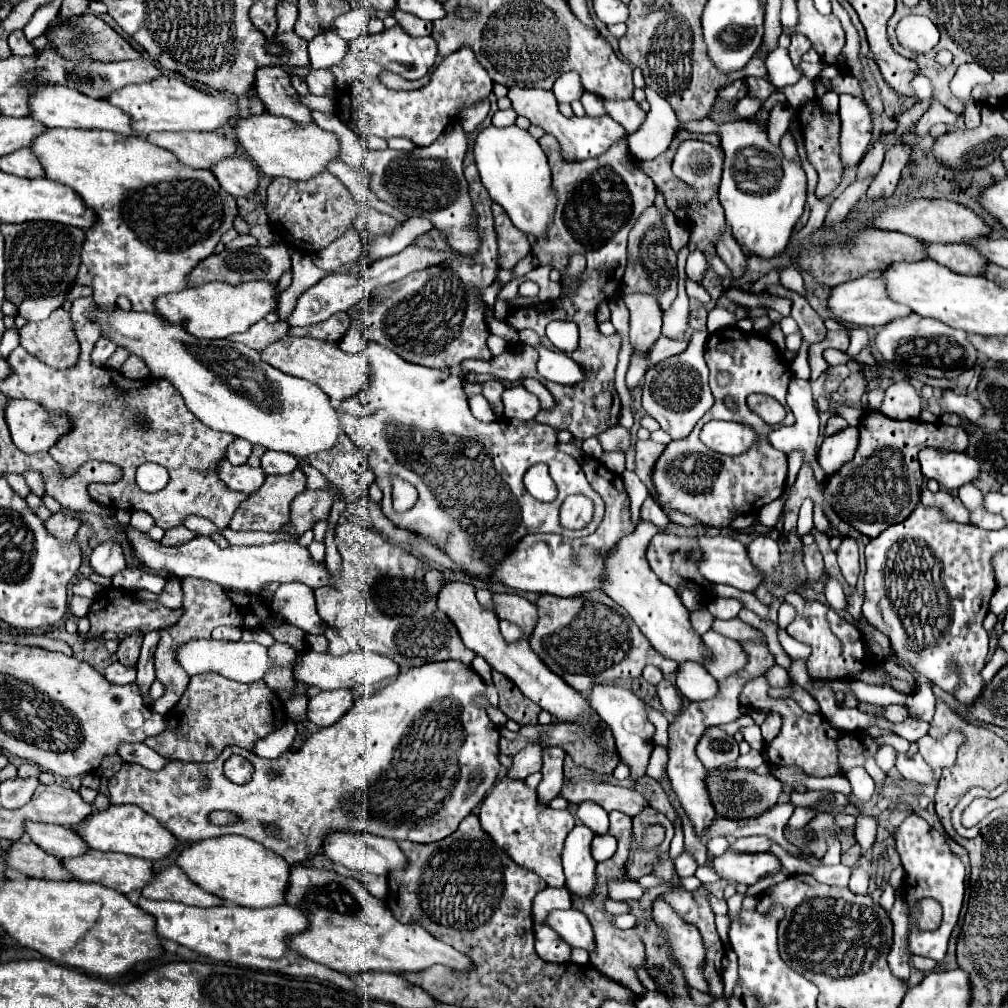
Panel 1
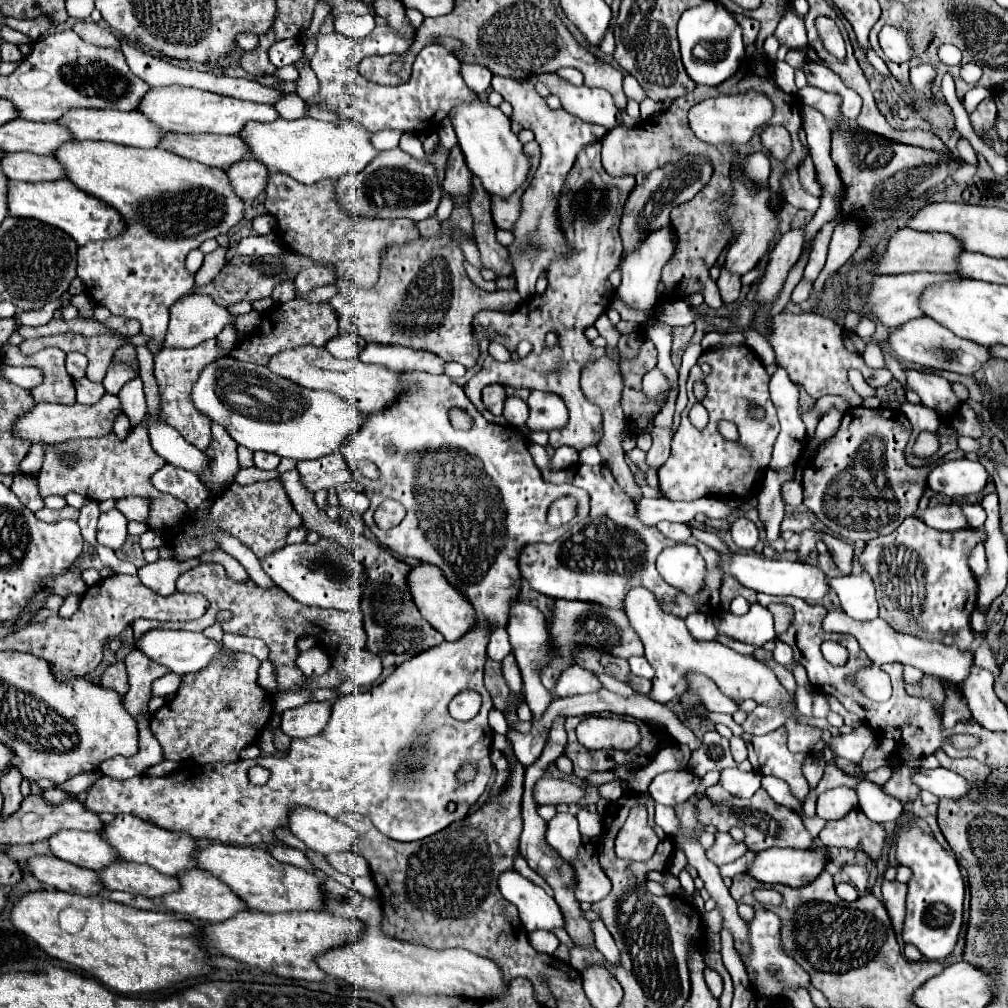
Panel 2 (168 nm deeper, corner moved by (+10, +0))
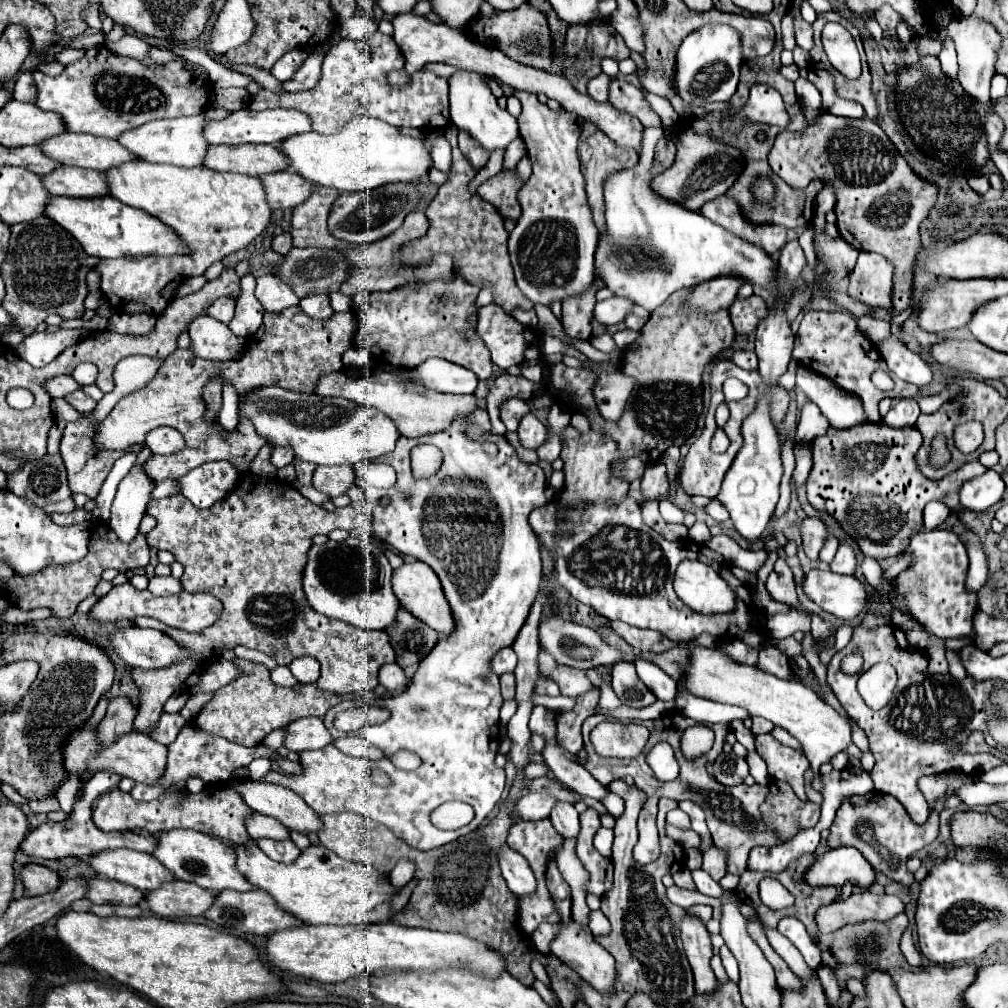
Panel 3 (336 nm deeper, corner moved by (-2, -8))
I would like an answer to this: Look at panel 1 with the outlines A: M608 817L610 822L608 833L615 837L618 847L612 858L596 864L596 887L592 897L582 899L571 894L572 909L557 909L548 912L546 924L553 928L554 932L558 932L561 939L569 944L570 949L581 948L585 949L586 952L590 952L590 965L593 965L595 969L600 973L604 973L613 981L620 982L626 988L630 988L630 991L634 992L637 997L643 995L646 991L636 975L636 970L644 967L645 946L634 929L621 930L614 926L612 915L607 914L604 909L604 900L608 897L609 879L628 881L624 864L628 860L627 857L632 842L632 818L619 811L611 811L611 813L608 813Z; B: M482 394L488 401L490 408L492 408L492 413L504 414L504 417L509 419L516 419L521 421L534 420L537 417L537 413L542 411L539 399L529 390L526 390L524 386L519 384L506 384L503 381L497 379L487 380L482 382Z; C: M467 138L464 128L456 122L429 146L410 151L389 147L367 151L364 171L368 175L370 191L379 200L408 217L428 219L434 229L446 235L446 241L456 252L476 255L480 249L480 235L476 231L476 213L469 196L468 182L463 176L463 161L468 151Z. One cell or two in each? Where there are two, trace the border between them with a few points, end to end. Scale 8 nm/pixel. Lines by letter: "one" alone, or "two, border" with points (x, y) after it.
A: two, border (572, 909), (578, 909), (592, 927), (594, 946), (590, 953)
B: two, border (508, 385), (501, 393), (504, 413)
C: one

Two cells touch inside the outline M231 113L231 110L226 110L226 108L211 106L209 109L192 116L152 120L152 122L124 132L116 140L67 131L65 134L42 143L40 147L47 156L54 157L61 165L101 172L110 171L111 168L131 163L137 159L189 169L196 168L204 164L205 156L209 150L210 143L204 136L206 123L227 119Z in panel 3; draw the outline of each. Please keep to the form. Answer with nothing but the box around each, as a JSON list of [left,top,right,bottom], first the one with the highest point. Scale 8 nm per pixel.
[[118,107,231,168],[40,132,138,172]]

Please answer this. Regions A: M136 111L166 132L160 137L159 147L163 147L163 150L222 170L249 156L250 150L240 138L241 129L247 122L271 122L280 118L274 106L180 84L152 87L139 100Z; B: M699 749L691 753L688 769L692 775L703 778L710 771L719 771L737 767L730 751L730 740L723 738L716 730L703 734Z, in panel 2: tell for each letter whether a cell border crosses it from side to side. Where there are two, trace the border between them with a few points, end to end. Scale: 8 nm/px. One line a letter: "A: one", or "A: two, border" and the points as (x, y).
A: two, border (166, 133), (170, 131), (239, 135)
B: one

